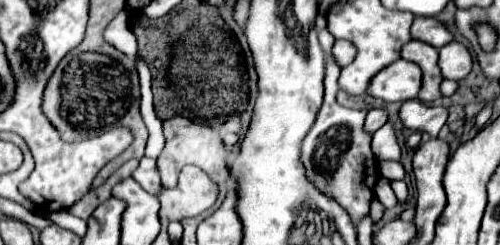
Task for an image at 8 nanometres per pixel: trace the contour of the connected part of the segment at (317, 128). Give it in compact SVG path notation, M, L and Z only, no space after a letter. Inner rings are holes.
M326 27L317 31L319 43L326 55L326 71L324 78L323 106L317 114L317 120L313 128L307 132L301 148L301 162L305 166L307 180L321 190L327 198L335 200L339 206L343 206L349 216L353 218L353 224L357 226L365 216L369 216L371 200L375 198L375 184L379 174L377 160L371 152L371 132L367 132L365 126L365 110L351 110L337 104L335 96L339 92L338 78L341 68L331 56L331 48L335 38Z

